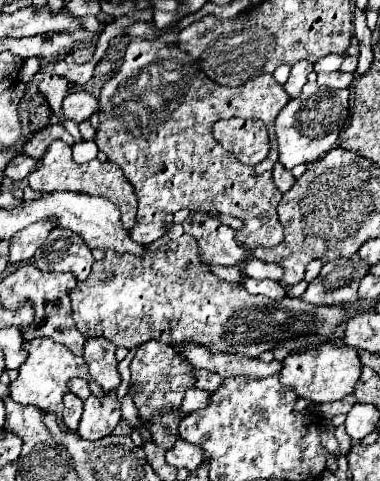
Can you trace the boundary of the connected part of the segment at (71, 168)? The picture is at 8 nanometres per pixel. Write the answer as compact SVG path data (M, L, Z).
M56 140L46 154L40 158L36 170L28 176L28 184L32 190L38 192L82 192L82 194L94 194L94 196L102 196L106 200L110 200L122 214L122 224L124 230L130 230L136 224L136 210L138 210L138 198L134 194L134 188L130 186L130 182L126 180L126 176L122 174L122 168L114 162L100 162L98 158L94 158L92 162L86 164L76 164L72 158L72 148L68 144L64 144L62 140Z

